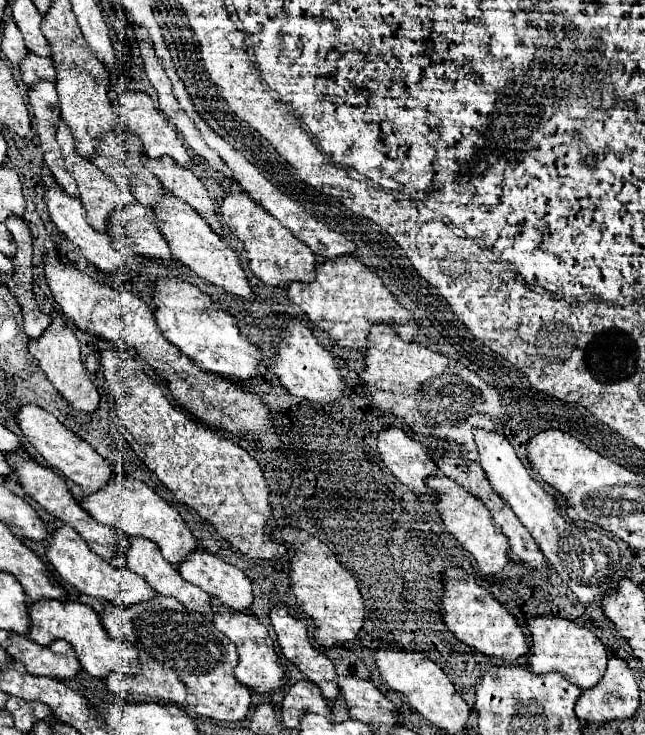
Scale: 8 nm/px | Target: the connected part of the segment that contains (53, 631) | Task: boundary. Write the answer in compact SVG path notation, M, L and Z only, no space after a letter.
M37 601L29 607L29 615L31 615L31 631L29 631L29 639L33 639L35 643L43 645L43 647L49 647L53 643L53 639L65 639L73 645L75 653L77 653L77 659L81 661L81 667L93 675L93 677L107 677L109 673L117 671L117 673L125 673L125 675L137 675L141 673L141 665L139 665L139 657L137 657L137 651L131 643L125 641L125 643L119 643L115 641L107 631L105 627L101 625L101 619L99 615L83 605L83 603L77 603L77 601L67 601L67 603L61 603L61 601Z

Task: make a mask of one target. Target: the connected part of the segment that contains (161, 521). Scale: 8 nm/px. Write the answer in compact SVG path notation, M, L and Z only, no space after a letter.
M115 477L113 483L109 483L101 491L87 495L81 501L81 505L83 505L83 509L87 509L87 513L97 523L115 527L117 531L125 533L127 537L145 537L145 539L157 543L163 557L175 567L181 565L187 559L187 555L197 549L197 541L195 541L193 533L189 531L189 527L185 525L185 521L181 519L179 511L175 507L171 507L169 503L165 503L157 493L153 493L145 483L141 483L137 479Z

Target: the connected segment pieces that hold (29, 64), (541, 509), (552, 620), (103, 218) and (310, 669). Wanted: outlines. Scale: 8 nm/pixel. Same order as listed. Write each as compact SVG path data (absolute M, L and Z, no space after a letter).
M27 51L27 55L21 59L19 63L19 71L21 71L21 79L27 85L37 83L37 79L49 79L55 81L55 65L51 57L39 57L31 51Z
M477 427L475 429L475 443L477 443L481 467L487 473L491 487L513 509L513 513L519 517L521 523L525 525L541 549L541 519L555 517L555 513L559 513L555 499L547 491L543 491L537 481L531 479L531 475L527 473L525 465L515 455L513 445L505 439L505 435L501 435L497 431L483 431Z
M549 615L531 619L527 627L531 633L529 669L533 673L545 675L551 671L559 671L569 683L577 685L579 689L589 689L599 683L607 665L607 649L595 633L575 625L573 621L567 621L561 617L549 617Z
M59 119L59 125L57 125L57 143L61 147L61 155L65 159L65 167L67 171L71 171L71 175L75 177L77 181L77 187L79 187L79 195L81 195L81 205L85 207L85 215L87 215L87 223L97 229L97 231L103 231L105 233L105 227L109 227L109 219L113 215L113 211L117 207L121 207L123 203L129 203L133 201L133 195L131 195L131 185L125 181L123 185L115 185L113 179L109 179L107 175L103 175L101 169L93 167L93 163L89 159L83 159L77 149L75 149L75 143L73 143L73 137L71 137L71 131L67 127L67 123L63 119Z
M279 605L271 611L271 625L275 629L275 635L277 635L277 641L279 641L279 647L281 647L281 653L293 663L299 667L299 671L309 679L313 681L319 689L321 689L321 695L327 699L327 701L335 701L339 697L339 685L337 685L337 673L335 673L335 663L329 661L327 655L319 653L311 643L309 643L309 637L307 637L307 631L305 631L305 621L297 619L297 617L291 617L287 607L285 605Z

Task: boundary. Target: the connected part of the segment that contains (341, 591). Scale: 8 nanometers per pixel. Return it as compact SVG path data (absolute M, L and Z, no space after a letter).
M277 527L271 533L271 537L279 543L291 545L293 553L299 553L303 549L307 553L307 559L305 559L305 553L291 555L293 559L291 559L291 569L289 569L289 585L297 599L297 611L303 617L315 619L313 621L317 629L315 641L321 647L335 647L335 645L343 645L345 641L355 639L355 635L359 633L365 621L365 603L353 575L349 575L349 571L327 549L327 545L323 545L315 535L305 535L301 539L301 529Z

